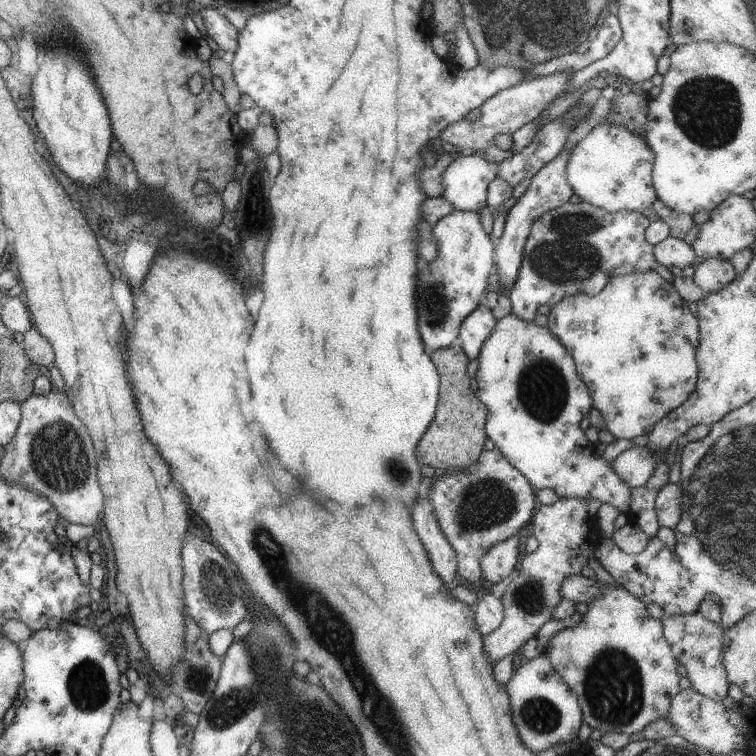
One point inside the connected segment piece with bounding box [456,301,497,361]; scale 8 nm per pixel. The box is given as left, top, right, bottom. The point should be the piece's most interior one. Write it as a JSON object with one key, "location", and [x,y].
{"location":[477,325]}

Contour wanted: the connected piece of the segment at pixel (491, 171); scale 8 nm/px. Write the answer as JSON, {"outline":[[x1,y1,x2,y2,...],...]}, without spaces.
{"outline":[[459,155,452,160,441,174,441,197,445,198,455,211,477,212,486,207,488,184,497,176,497,163,486,162,480,155]]}

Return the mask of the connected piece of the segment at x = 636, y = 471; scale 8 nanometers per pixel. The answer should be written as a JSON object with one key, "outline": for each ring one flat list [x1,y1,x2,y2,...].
{"outline":[[633,446,615,456,610,466,629,488,639,488,651,476,655,456,647,450,647,446]]}

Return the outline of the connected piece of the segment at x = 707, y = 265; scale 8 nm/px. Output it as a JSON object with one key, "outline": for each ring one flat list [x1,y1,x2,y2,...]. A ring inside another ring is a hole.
{"outline":[[710,258,697,264,692,279,706,295,727,286,735,275,730,261]]}

